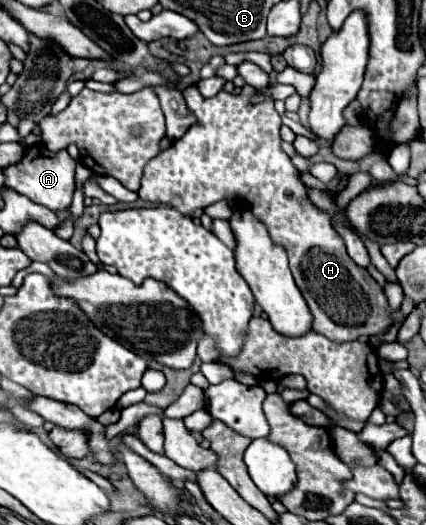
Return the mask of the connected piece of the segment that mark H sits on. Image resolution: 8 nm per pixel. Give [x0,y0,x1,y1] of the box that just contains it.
[139,85,405,341]

